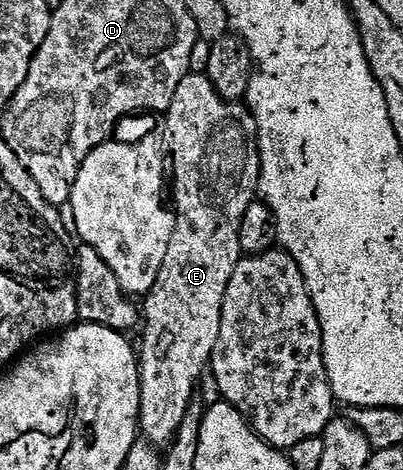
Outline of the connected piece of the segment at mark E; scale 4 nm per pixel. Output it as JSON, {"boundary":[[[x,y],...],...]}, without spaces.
{"boundary":[[[189,74],[182,78],[182,82],[178,86],[178,90],[174,94],[174,98],[172,99],[172,104],[168,108],[166,113],[166,119],[168,119],[168,140],[166,136],[166,144],[172,147],[172,156],[170,152],[170,176],[176,179],[176,208],[174,207],[176,225],[174,226],[174,234],[170,238],[170,242],[168,243],[168,249],[166,250],[166,254],[164,255],[164,261],[162,262],[162,270],[158,274],[158,278],[154,282],[154,286],[152,287],[151,292],[148,293],[146,299],[142,304],[142,328],[144,324],[144,341],[141,344],[138,344],[138,359],[140,361],[140,426],[139,431],[142,433],[143,439],[144,436],[149,440],[152,444],[164,444],[163,446],[171,445],[172,439],[176,436],[176,431],[180,429],[182,426],[182,418],[186,417],[187,408],[190,406],[194,395],[197,393],[196,383],[200,380],[200,375],[205,375],[206,369],[209,367],[210,361],[212,359],[212,351],[214,350],[214,346],[218,342],[218,330],[222,326],[222,302],[226,298],[226,286],[230,286],[230,278],[234,274],[234,270],[238,266],[238,262],[242,258],[242,253],[240,250],[240,243],[238,242],[238,226],[242,222],[242,214],[246,214],[246,206],[250,206],[253,200],[257,199],[258,189],[260,187],[260,147],[258,146],[258,142],[256,141],[256,120],[252,117],[252,112],[248,109],[247,103],[244,102],[229,102],[224,100],[218,94],[218,90],[214,90],[214,86],[210,81],[208,81],[207,75],[204,74]]]}

